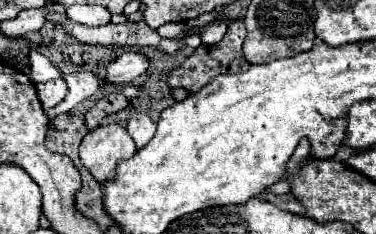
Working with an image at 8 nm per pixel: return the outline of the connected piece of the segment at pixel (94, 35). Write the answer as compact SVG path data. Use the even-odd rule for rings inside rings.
M63 19L61 27L65 29L65 33L73 35L79 43L83 45L103 45L103 47L157 47L163 55L175 55L181 47L188 45L193 49L197 49L202 45L200 37L192 34L181 39L181 41L173 41L173 39L165 39L159 33L155 33L153 29L147 27L145 21L129 21L129 23L107 23L103 27L87 27L81 23L75 23L71 19Z

